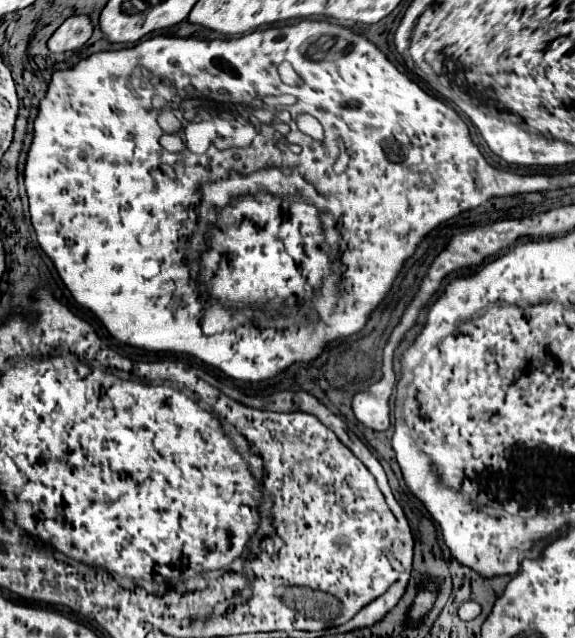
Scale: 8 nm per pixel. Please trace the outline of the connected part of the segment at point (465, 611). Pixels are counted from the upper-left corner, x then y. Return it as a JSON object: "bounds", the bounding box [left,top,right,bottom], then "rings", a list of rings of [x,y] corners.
{"bounds":[459,602,481,622],"rings":[[[469,602],[469,604],[463,604],[463,606],[459,608],[459,618],[467,622],[467,620],[473,620],[473,618],[477,618],[477,616],[479,616],[479,612],[481,612],[479,604],[475,604],[475,602]]]}

